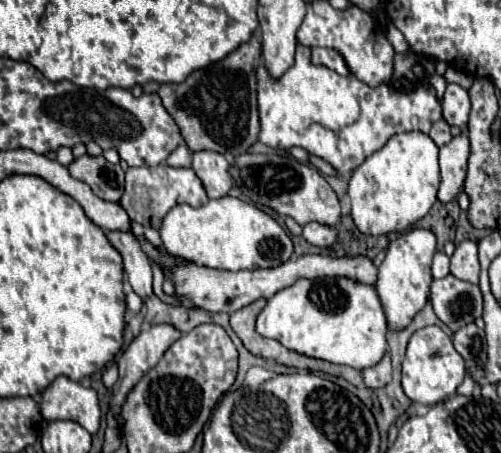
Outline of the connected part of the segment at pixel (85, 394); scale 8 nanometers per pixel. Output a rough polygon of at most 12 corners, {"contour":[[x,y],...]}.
{"contour":[[57,377],[41,397],[45,419],[99,431],[97,391]]}

